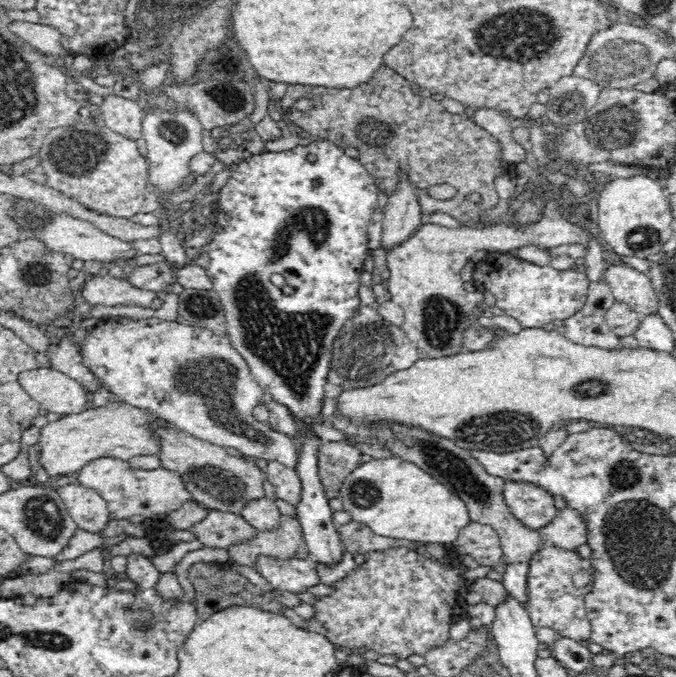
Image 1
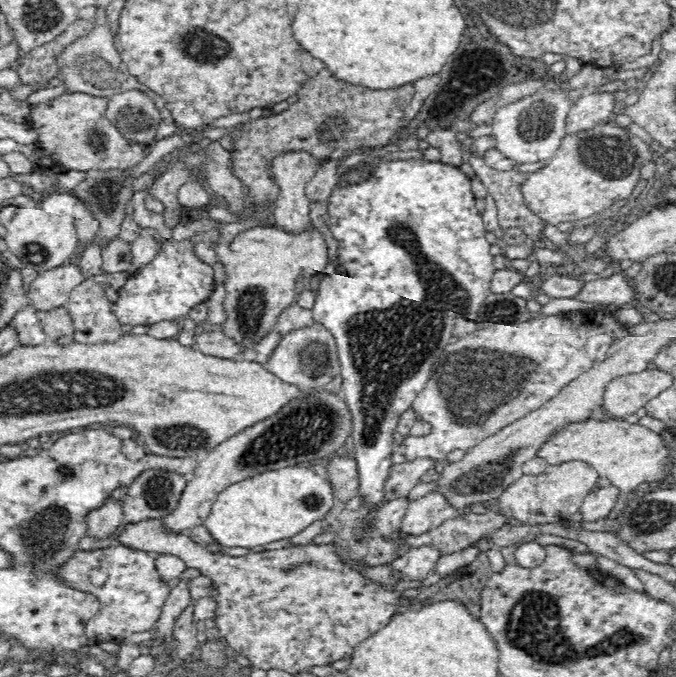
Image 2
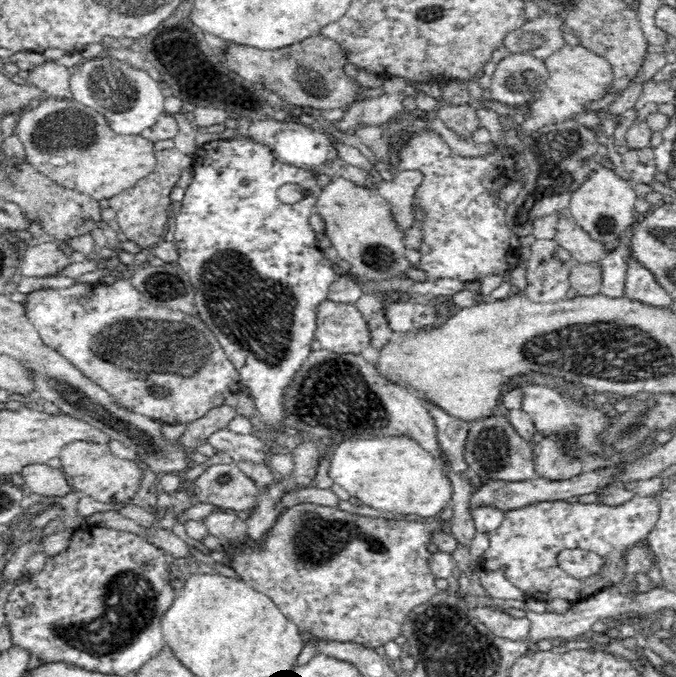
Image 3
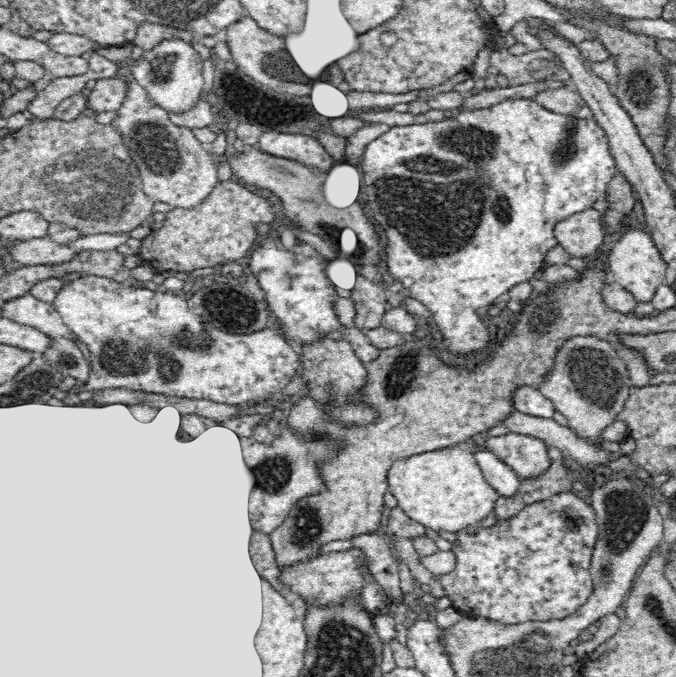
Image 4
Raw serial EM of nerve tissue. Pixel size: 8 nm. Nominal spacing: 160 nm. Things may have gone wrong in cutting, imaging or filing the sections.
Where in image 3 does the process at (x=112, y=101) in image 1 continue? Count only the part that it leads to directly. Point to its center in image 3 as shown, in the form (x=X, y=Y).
(x=55, y=79)

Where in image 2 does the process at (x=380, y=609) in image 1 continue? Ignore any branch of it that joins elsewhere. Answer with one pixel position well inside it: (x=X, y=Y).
(x=293, y=608)

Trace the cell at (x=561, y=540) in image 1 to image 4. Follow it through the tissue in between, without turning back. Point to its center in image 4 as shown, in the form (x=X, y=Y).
(x=590, y=385)

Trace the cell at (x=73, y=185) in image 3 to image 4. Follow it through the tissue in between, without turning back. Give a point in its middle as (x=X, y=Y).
(x=175, y=169)

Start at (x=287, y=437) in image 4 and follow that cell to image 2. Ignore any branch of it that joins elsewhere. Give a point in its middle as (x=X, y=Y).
(x=429, y=513)

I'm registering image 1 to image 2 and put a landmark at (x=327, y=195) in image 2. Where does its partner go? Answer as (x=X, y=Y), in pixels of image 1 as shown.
(x=370, y=187)

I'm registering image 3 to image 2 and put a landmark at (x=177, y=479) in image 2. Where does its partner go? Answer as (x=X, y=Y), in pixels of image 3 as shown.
(x=477, y=444)

